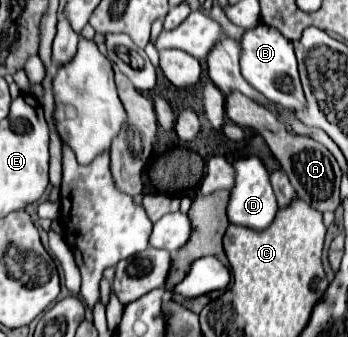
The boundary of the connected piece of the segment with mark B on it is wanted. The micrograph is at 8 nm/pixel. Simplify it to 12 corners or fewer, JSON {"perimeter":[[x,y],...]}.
{"perimeter":[[256,26],[240,40],[246,82],[288,108],[304,106],[292,42]]}

